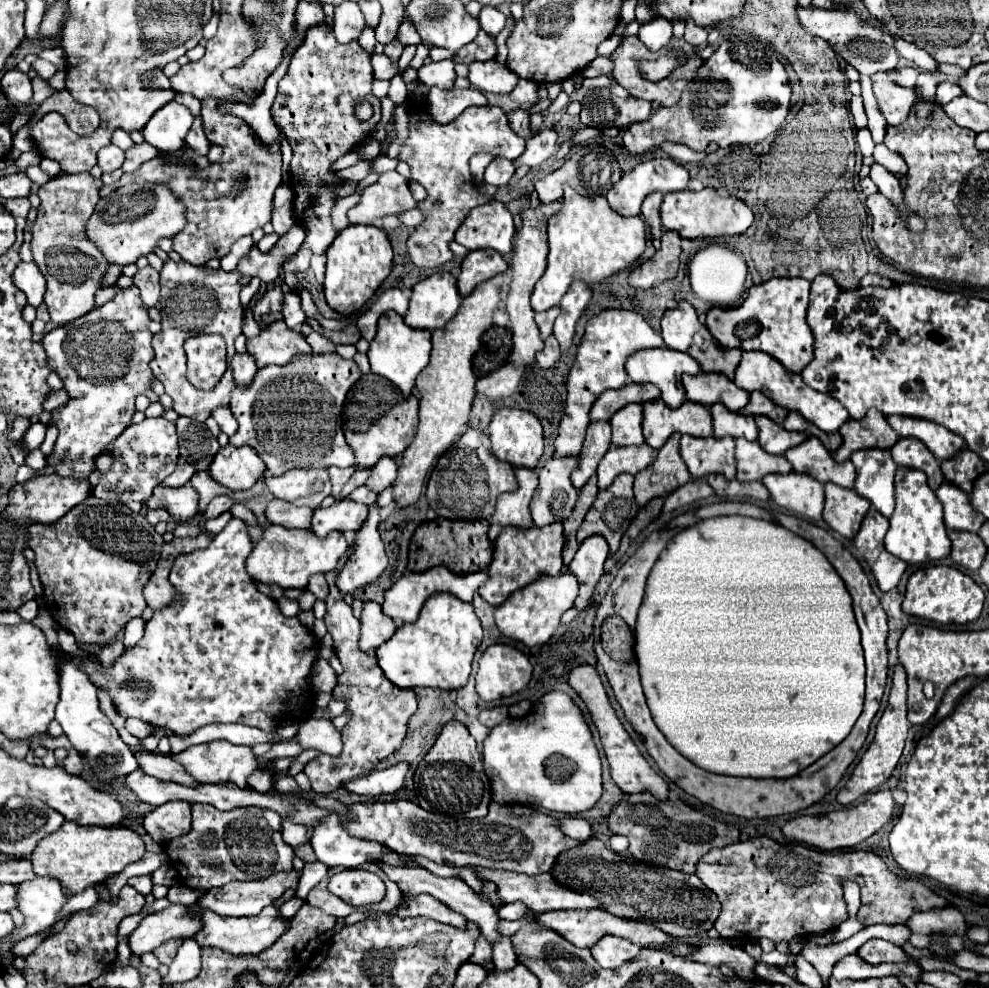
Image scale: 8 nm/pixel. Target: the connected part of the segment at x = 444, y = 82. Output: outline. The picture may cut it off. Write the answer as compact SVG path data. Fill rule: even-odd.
M446 58L446 60L440 60L439 62L432 62L428 66L422 66L418 70L418 78L428 84L429 88L438 86L443 90L452 89L454 86L454 80L456 78L456 72L454 72L454 66L456 62L452 58Z

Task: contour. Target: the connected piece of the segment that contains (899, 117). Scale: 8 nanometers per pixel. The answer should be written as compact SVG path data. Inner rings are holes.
M876 72L872 74L872 82L876 88L876 98L878 98L878 108L884 114L884 118L890 124L900 124L906 120L912 104L914 104L914 92L910 88L902 88L894 84L888 76L888 72Z

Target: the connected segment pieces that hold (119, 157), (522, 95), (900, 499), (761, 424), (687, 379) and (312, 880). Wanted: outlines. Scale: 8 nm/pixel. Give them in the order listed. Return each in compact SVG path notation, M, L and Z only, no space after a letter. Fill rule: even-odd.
M114 144L98 152L98 166L102 168L102 172L114 172L122 166L122 162L124 162L124 152Z
M519 79L510 97L520 106L530 106L536 104L538 98L538 85L536 82L526 79Z
M898 468L896 470L896 510L890 518L890 528L886 534L886 550L908 562L924 564L950 556L950 538L942 520L942 504L936 494L926 484L926 474L922 470Z
M758 416L756 418L760 436L758 436L758 444L768 452L768 454L784 454L786 450L800 446L808 436L802 432L788 432L784 430L780 424L772 422L766 416Z
M698 374L698 376L682 376L682 384L686 390L686 398L690 402L698 402L702 406L712 406L714 402L722 402L728 410L738 412L748 402L748 392L736 388L732 380L722 374ZM716 398L716 400L708 400Z
M319 861L306 863L299 880L296 896L305 900L310 890L328 873L329 867Z

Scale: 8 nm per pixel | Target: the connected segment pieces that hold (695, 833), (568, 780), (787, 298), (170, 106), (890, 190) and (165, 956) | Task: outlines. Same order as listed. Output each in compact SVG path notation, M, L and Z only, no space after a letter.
M648 792L626 796L608 816L608 828L612 830L612 834L628 836L628 850L634 858L654 866L674 868L686 874L694 874L698 860L712 848L724 848L740 840L740 830L736 826L728 826L720 820L714 820L708 814L686 806L680 800L658 802Z
M564 692L544 694L544 704L536 702L534 710L524 718L508 718L490 730L482 744L482 764L492 778L492 798L498 804L532 804L552 812L580 814L596 806L602 796L602 762L592 732L572 698Z
M770 278L746 292L746 300L736 308L712 308L706 314L706 328L724 348L758 350L776 358L786 370L800 374L814 356L814 338L806 324L810 282L804 278Z
M168 102L158 110L144 126L144 140L156 146L160 152L178 150L184 146L184 138L194 122L192 112L178 102Z
M876 162L870 168L870 178L878 186L878 192L890 200L890 204L894 204L899 209L902 208L904 195L899 180L896 180L884 166Z
M168 940L168 942L160 944L160 946L154 950L156 958L160 960L160 964L170 964L172 958L176 956L176 950L180 948L180 944L182 944L182 942L178 942L178 940Z

